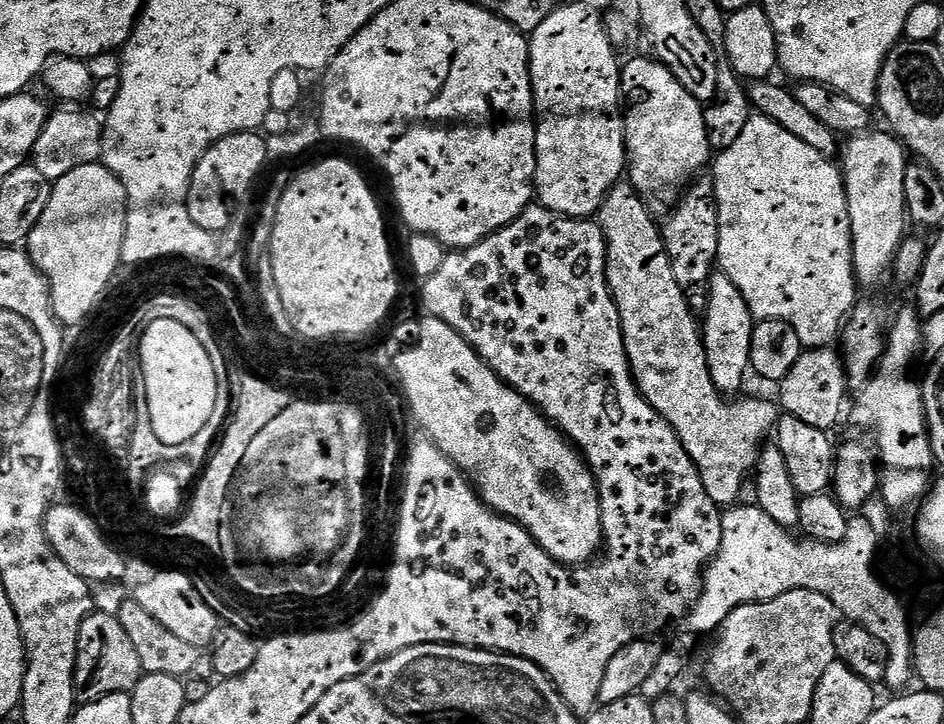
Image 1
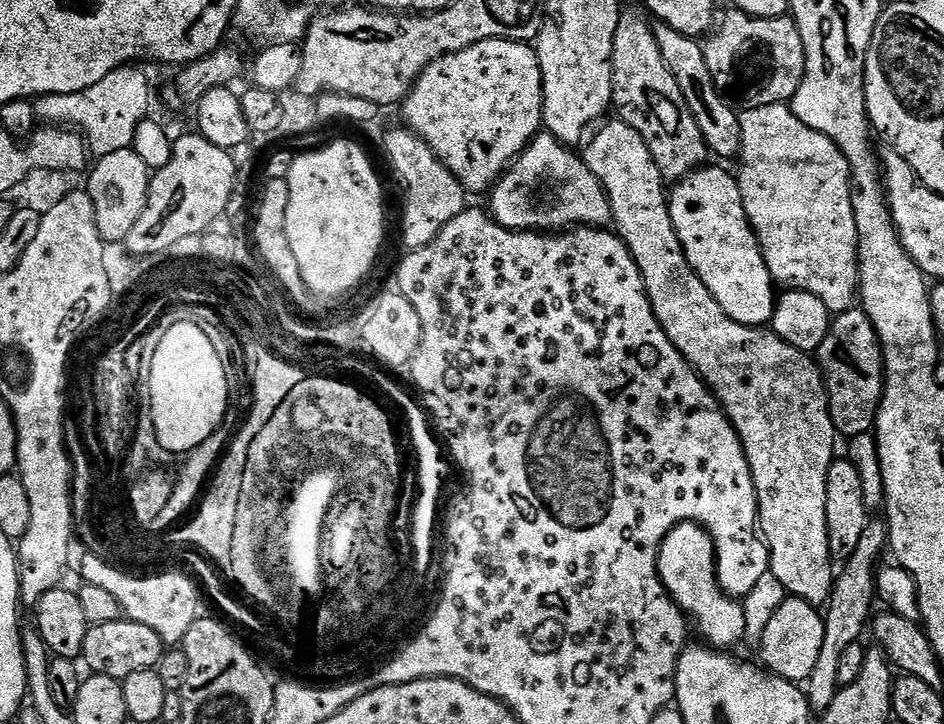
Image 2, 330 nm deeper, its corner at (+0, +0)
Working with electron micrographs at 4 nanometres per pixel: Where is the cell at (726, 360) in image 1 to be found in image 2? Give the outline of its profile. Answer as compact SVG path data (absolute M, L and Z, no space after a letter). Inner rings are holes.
M705 166L685 176L671 189L668 198L670 218L674 222L674 230L678 234L678 242L682 242L682 250L690 262L690 266L702 278L706 290L714 294L718 306L726 310L734 322L742 322L751 328L767 325L775 314L778 299L778 288L766 266L766 258L760 249L756 231L748 220L746 206L742 198L740 181L735 175L723 172L720 168Z

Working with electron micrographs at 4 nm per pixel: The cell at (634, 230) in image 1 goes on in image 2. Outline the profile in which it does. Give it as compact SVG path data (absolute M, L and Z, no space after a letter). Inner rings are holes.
M619 118L609 119L604 126L596 137L593 135L587 141L588 149L582 152L584 161L606 190L614 231L630 250L642 274L646 294L662 330L666 330L670 342L674 342L682 358L690 362L692 369L711 388L744 444L744 453L750 462L758 494L758 527L764 541L768 543L772 562L770 574L778 578L781 589L789 597L817 606L827 605L832 598L834 561L828 541L826 486L830 466L838 456L838 433L830 416L828 391L820 365L811 355L800 352L790 342L784 341L771 327L751 328L742 322L734 322L734 318L730 318L726 310L718 306L714 294L706 290L702 278L698 278L690 266L682 250L682 242L678 242L678 234L668 209L669 193L666 188L664 192L666 181L660 175L646 142L642 142L642 134Z

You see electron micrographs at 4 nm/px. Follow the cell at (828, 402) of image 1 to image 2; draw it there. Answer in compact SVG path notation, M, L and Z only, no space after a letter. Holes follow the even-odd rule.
M853 306L848 312L841 312L831 321L831 328L818 351L820 371L824 374L824 385L828 391L830 416L837 433L844 436L864 436L876 426L876 415L884 397L884 347L878 334L865 314L863 307Z

